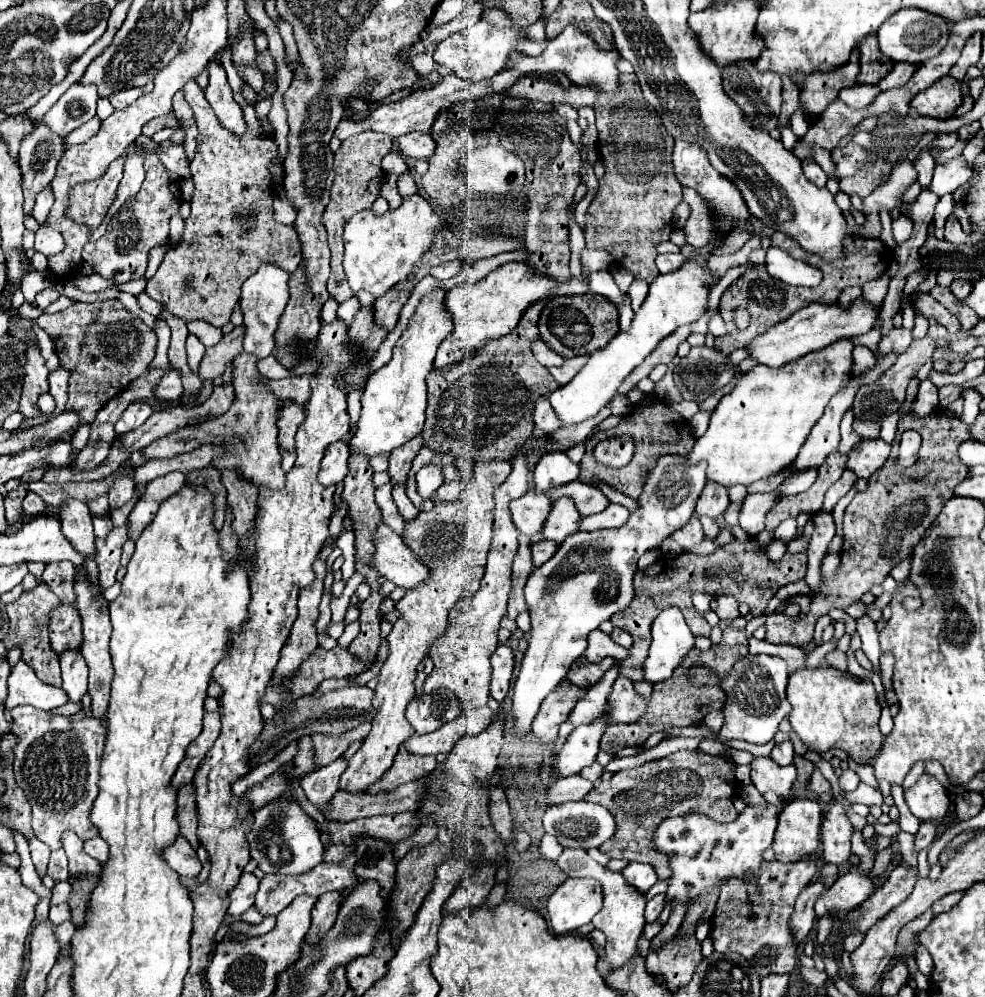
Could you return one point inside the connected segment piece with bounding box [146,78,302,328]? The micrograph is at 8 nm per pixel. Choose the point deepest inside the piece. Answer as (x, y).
(231, 229)

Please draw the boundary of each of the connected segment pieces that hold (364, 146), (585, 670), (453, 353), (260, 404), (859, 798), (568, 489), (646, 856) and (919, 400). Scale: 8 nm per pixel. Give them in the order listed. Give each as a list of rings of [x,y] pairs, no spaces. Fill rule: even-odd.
[[[372,130],[342,140],[342,146],[336,150],[336,156],[334,156],[336,178],[334,178],[334,184],[332,184],[332,190],[330,190],[330,202],[328,202],[328,206],[322,214],[322,224],[328,232],[328,244],[330,244],[330,250],[332,250],[328,292],[330,292],[330,298],[334,298],[338,304],[342,304],[342,302],[346,302],[348,298],[354,296],[354,292],[350,290],[350,286],[346,282],[344,270],[342,270],[342,254],[344,254],[342,226],[358,210],[370,208],[372,202],[376,200],[378,190],[380,190],[380,180],[384,178],[384,172],[380,168],[380,160],[390,150],[392,150],[392,136],[384,134],[384,132],[372,132]]]
[[[604,658],[598,664],[588,662],[580,668],[574,668],[574,670],[570,670],[568,676],[572,678],[572,684],[578,688],[592,688],[612,666],[614,666],[614,658]]]
[[[526,262],[504,264],[492,270],[484,280],[476,284],[460,284],[448,290],[444,308],[454,322],[454,330],[438,346],[438,354],[434,358],[434,370],[450,368],[454,362],[474,356],[490,340],[510,334],[510,330],[516,328],[522,312],[530,302],[536,302],[546,296],[560,296],[560,294],[586,294],[586,282],[582,282],[582,278],[572,278],[570,282],[550,282],[550,278],[546,276],[530,274]]]
[[[238,354],[232,362],[232,386],[236,392],[236,400],[232,408],[222,416],[214,418],[210,422],[202,422],[196,426],[186,426],[186,430],[176,430],[174,434],[168,434],[164,438],[154,440],[146,448],[142,448],[142,454],[146,460],[154,458],[168,458],[176,454],[190,452],[202,444],[208,442],[226,442],[230,452],[222,458],[214,460],[214,466],[218,470],[230,468],[238,474],[242,474],[244,480],[252,482],[258,488],[270,488],[270,490],[284,490],[286,484],[286,472],[282,470],[280,462],[282,456],[278,452],[278,428],[276,428],[276,410],[278,410],[278,398],[276,394],[266,386],[266,378],[258,370],[258,358],[254,354]]]
[[[864,782],[858,784],[858,788],[852,794],[844,794],[844,800],[850,804],[866,804],[866,806],[882,806],[882,796],[878,794],[878,786],[868,786]]]
[[[578,480],[570,482],[570,484],[564,484],[564,486],[554,486],[550,490],[544,492],[548,496],[548,500],[554,504],[558,498],[566,496],[566,498],[572,498],[578,512],[582,516],[590,516],[590,514],[596,514],[596,512],[602,512],[610,502],[608,498],[594,486],[588,486],[588,484],[582,484]]]
[[[674,752],[666,758],[646,762],[634,770],[620,770],[608,782],[598,782],[586,796],[586,802],[602,804],[616,822],[614,836],[600,846],[600,852],[608,858],[626,860],[626,862],[644,862],[652,864],[658,880],[670,878],[670,866],[666,856],[658,856],[656,850],[650,850],[650,838],[654,834],[654,826],[662,822],[662,818],[686,814],[690,810],[698,810],[716,818],[718,822],[732,822],[736,818],[732,798],[738,790],[736,782],[738,764],[724,756],[710,756],[704,752]]]
[[[927,378],[919,385],[912,412],[916,418],[920,418],[920,416],[924,416],[924,412],[934,412],[938,406],[938,388]]]

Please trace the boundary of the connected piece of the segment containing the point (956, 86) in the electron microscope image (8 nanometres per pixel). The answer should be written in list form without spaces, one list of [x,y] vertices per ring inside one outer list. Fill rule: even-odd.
[[[952,76],[940,78],[938,82],[934,82],[934,86],[918,92],[910,106],[916,108],[922,116],[950,118],[962,106],[960,82]]]

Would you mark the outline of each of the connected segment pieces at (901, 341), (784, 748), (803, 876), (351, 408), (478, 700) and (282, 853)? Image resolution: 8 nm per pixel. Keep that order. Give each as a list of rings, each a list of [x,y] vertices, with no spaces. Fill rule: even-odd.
[[[892,328],[886,336],[882,336],[880,338],[880,342],[878,342],[878,350],[882,352],[882,354],[890,354],[890,352],[894,352],[894,354],[902,354],[902,352],[906,352],[906,348],[910,346],[910,342],[912,342],[912,336],[910,336],[910,330],[906,330],[906,328]]]
[[[786,740],[782,744],[776,744],[770,752],[770,758],[778,764],[778,766],[788,766],[794,762],[794,750],[792,750],[792,742]]]
[[[812,858],[794,862],[794,864],[782,864],[774,860],[774,862],[762,864],[762,874],[758,876],[758,880],[754,878],[754,882],[728,882],[726,886],[722,886],[714,916],[710,920],[710,926],[712,926],[710,938],[714,940],[714,950],[720,954],[724,952],[742,954],[752,964],[752,968],[760,978],[766,978],[770,974],[792,972],[798,962],[798,942],[796,942],[794,930],[790,928],[790,918],[792,918],[794,902],[798,894],[802,892],[802,888],[806,888],[814,880],[814,876],[816,876],[816,862]]]
[[[356,392],[356,394],[348,396],[348,416],[350,416],[350,428],[352,428],[352,432],[356,428],[358,418],[360,418],[360,396],[362,396],[362,392]]]
[[[522,450],[512,460],[512,474],[506,478],[502,486],[494,492],[494,536],[488,552],[488,566],[482,578],[480,590],[474,594],[472,610],[460,612],[458,618],[452,618],[448,630],[440,640],[432,646],[430,658],[434,660],[434,672],[424,680],[424,694],[434,694],[440,686],[454,692],[462,702],[462,712],[470,712],[476,708],[484,708],[488,704],[488,688],[490,688],[490,654],[494,654],[498,646],[498,624],[506,612],[508,596],[512,590],[512,560],[518,552],[518,530],[510,522],[508,502],[526,494],[528,484],[528,464],[522,456]]]
[[[292,798],[278,800],[254,812],[254,826],[248,836],[250,856],[258,862],[262,872],[276,874],[302,874],[322,862],[324,844],[320,842],[320,834],[310,816],[306,816]]]

